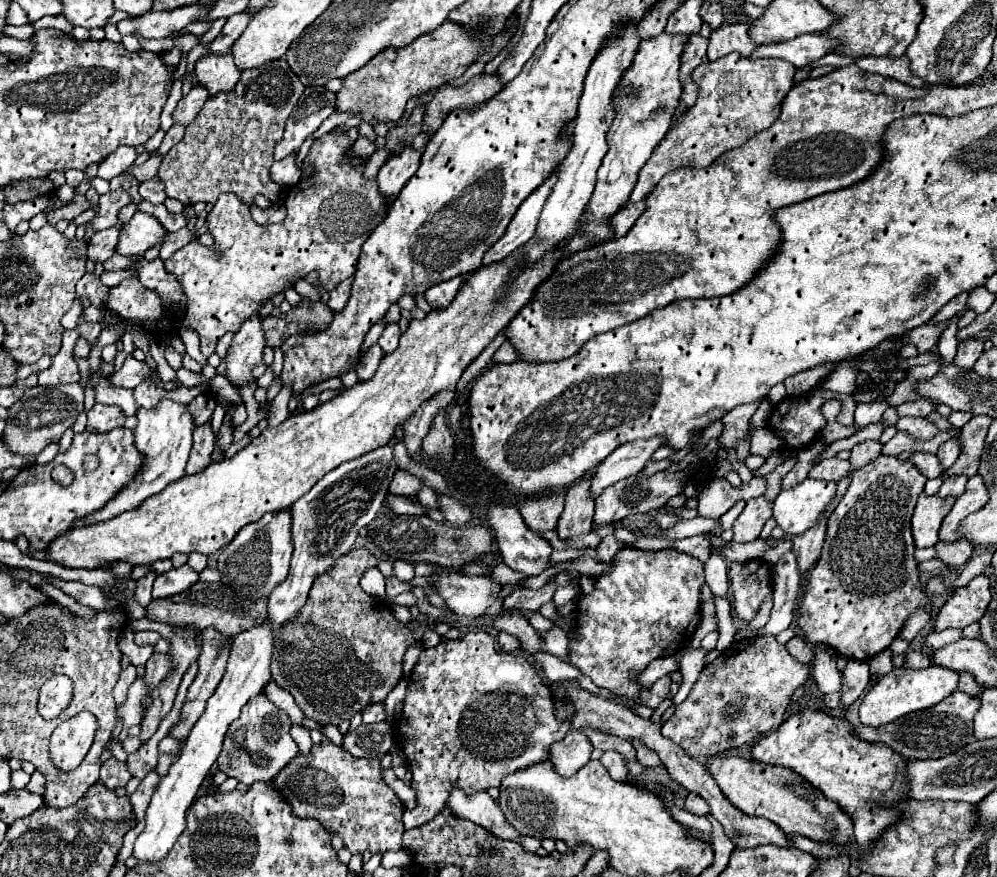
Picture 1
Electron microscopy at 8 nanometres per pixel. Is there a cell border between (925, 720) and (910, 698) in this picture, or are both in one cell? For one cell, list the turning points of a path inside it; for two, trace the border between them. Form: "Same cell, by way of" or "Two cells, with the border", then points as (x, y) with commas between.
Two cells, with the border (862, 724), (870, 727), (887, 726), (888, 723), (895, 722), (896, 719), (903, 718), (904, 715), (928, 710), (930, 707), (936, 706), (957, 690)

